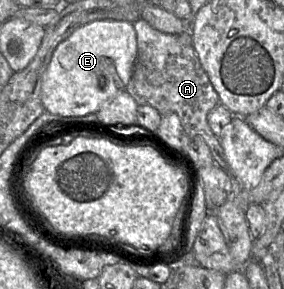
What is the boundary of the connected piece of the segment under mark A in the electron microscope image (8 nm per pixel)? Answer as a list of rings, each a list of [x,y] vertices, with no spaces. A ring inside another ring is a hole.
[[[140,18],[133,23],[137,37],[137,57],[132,77],[126,91],[132,96],[138,106],[151,106],[161,115],[175,113],[189,138],[201,137],[208,145],[215,165],[228,171],[224,150],[220,139],[214,135],[208,124],[208,114],[220,104],[220,98],[213,88],[193,45],[183,45],[179,42],[179,35],[162,33]]]

